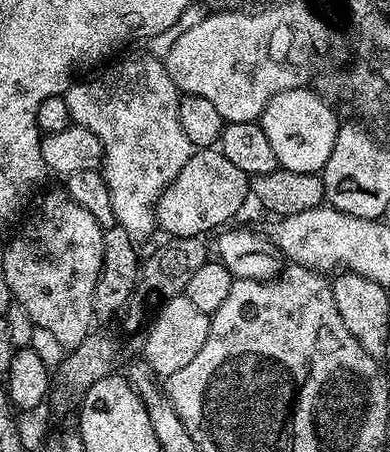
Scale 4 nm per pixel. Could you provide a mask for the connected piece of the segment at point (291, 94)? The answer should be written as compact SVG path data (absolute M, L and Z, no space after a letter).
M294 85L267 101L259 122L284 170L315 175L327 165L327 157L331 157L331 149L335 149L339 126L336 113L313 89L304 91L301 85Z

